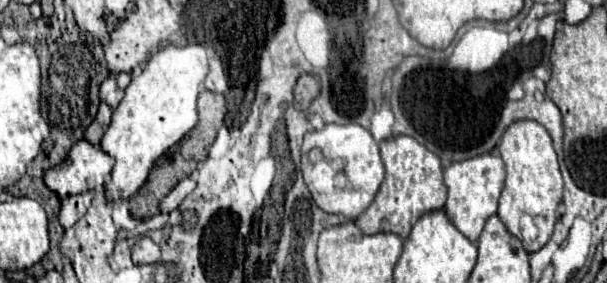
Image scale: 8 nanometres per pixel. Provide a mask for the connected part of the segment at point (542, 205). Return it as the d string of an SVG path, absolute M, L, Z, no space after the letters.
M531 120L513 122L505 130L497 150L507 168L507 180L505 180L505 188L501 192L497 216L501 218L501 222L505 224L509 234L519 238L519 218L523 214L531 214L535 226L539 228L539 236L533 242L523 244L523 248L527 252L537 252L549 242L557 218L559 219L565 213L565 205L562 201L563 178L559 172L559 162L557 162L553 144L551 144L551 136L537 122L531 122Z

